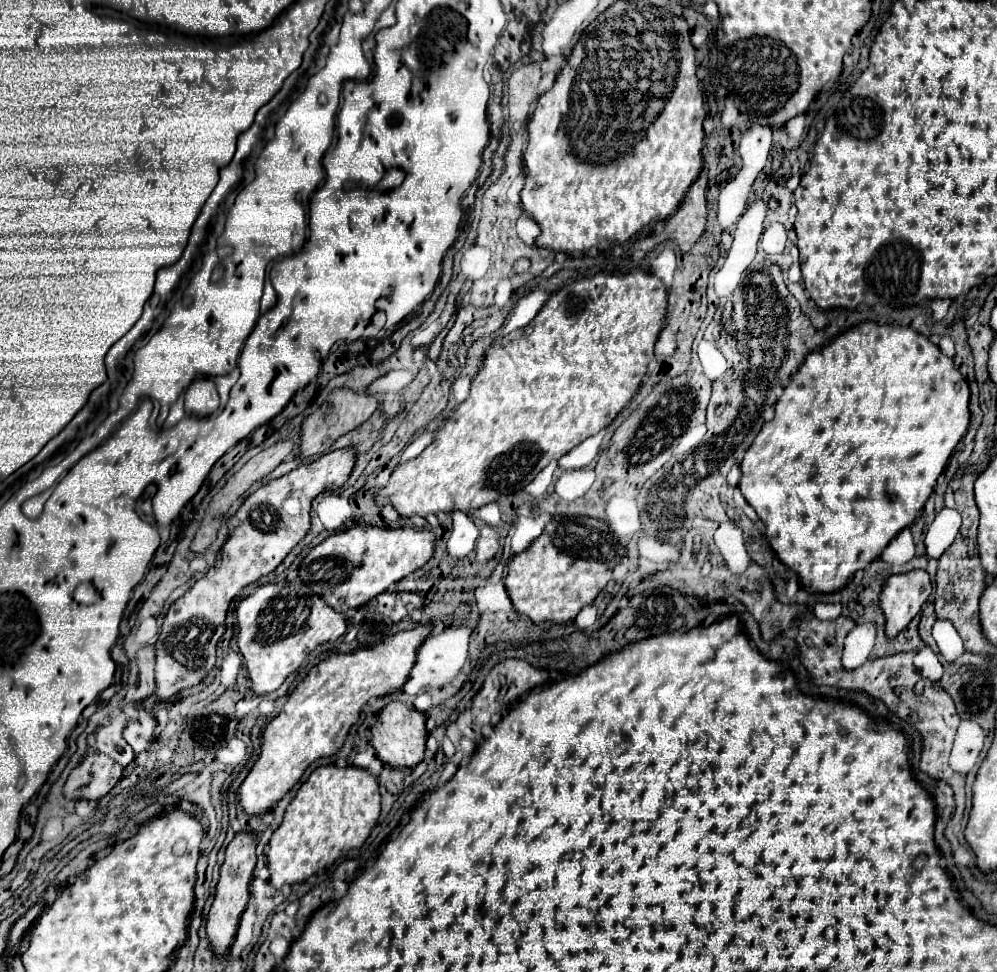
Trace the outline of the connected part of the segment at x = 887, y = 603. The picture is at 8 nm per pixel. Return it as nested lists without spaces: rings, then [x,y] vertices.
[[[921,569],[889,577],[879,595],[879,607],[885,615],[885,635],[895,639],[921,611],[929,595],[931,579]]]

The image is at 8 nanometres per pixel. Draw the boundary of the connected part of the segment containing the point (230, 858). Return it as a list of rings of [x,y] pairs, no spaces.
[[[249,831],[235,833],[231,843],[227,845],[225,861],[221,865],[221,879],[217,883],[213,905],[211,905],[209,913],[207,913],[207,937],[211,939],[213,951],[217,955],[223,955],[229,949],[229,945],[231,945],[235,933],[237,933],[241,915],[243,915],[243,911],[247,907],[249,883],[251,883],[251,877],[253,877],[253,867],[257,865],[255,847],[257,847],[257,837],[253,833],[249,833]]]

